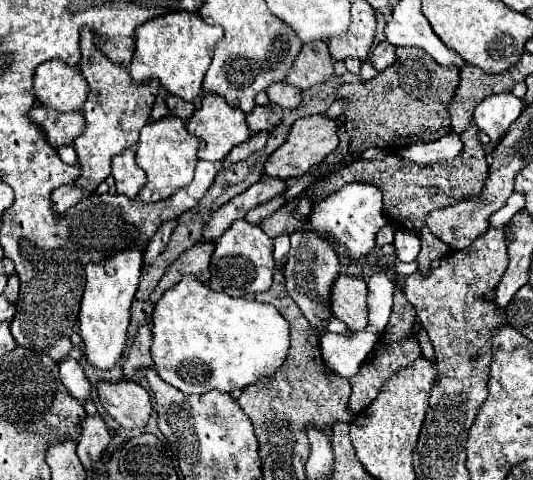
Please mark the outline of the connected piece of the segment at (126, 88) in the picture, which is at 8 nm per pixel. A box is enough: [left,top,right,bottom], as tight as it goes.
[53,29,159,213]

